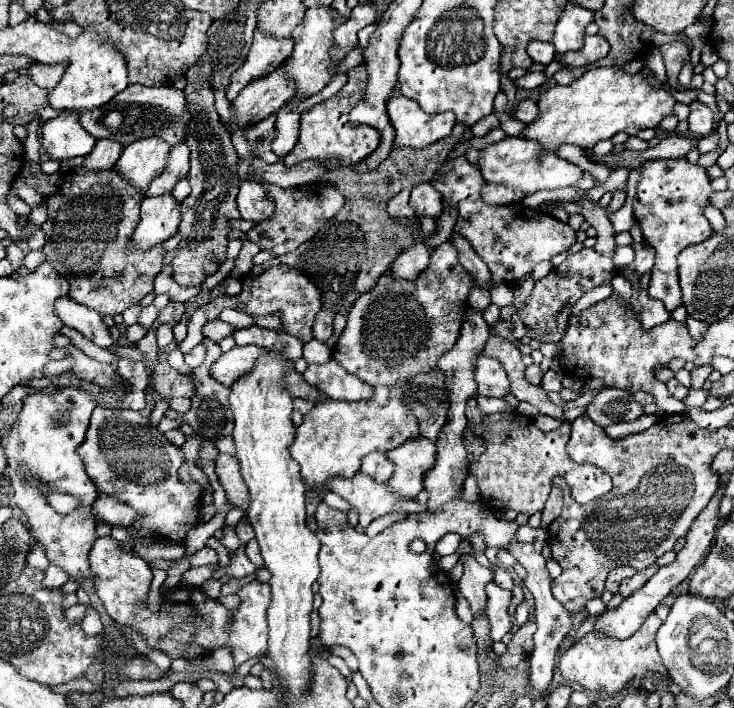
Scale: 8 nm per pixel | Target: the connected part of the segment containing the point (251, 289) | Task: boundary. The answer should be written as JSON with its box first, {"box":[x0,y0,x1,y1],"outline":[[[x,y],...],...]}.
{"box":[206,266,322,344],"outline":[[[272,266],[264,270],[258,278],[246,280],[238,296],[220,296],[214,302],[210,302],[206,308],[206,316],[208,320],[216,320],[222,308],[236,308],[238,304],[246,304],[248,314],[276,314],[282,320],[284,330],[306,344],[314,338],[312,324],[314,324],[314,316],[322,308],[322,296],[316,284],[308,276],[304,276],[300,270],[294,270],[294,268],[280,270],[280,266]]]}

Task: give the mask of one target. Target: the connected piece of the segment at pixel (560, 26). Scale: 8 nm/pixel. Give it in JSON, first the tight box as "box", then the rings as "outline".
{"box":[554,2,594,54],"outline":[[[568,2],[568,6],[564,8],[558,24],[556,24],[556,32],[554,32],[554,48],[558,54],[564,54],[568,50],[580,50],[582,48],[582,38],[584,38],[584,28],[592,22],[594,12]]]}

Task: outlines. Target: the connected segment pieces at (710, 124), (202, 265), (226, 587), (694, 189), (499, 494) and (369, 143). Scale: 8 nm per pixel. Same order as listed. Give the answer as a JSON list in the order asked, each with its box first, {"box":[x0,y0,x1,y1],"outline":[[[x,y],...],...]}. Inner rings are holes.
[{"box":[688,100,714,138],"outline":[[[694,100],[694,102],[690,104],[688,126],[690,126],[690,132],[692,132],[694,136],[698,136],[698,138],[712,134],[712,132],[714,132],[714,114],[712,114],[712,110],[710,110],[706,104]]]},{"box":[172,50,240,286],"outline":[[[208,50],[200,56],[200,62],[196,66],[188,68],[186,88],[184,96],[188,100],[188,112],[190,120],[186,126],[186,144],[190,146],[190,172],[188,182],[192,186],[190,196],[182,202],[182,242],[178,244],[178,256],[172,260],[174,280],[180,286],[200,286],[206,276],[214,274],[220,264],[224,262],[226,252],[226,236],[230,228],[226,226],[228,220],[240,218],[238,206],[236,206],[236,194],[238,194],[238,154],[230,142],[230,134],[224,128],[224,124],[218,118],[218,112],[214,108],[214,90],[212,90],[212,58]]]},{"box":[218,574,256,601],"outline":[[[255,574],[246,576],[241,579],[231,578],[228,582],[222,585],[221,593],[220,593],[220,597],[218,598],[218,601],[221,601],[221,598],[223,596],[227,596],[230,594],[236,594],[241,587],[253,581],[254,579],[256,579]]]},{"box":[634,160,712,312],"outline":[[[656,160],[642,166],[642,178],[634,196],[634,216],[642,228],[644,242],[656,250],[656,262],[650,272],[648,296],[660,300],[668,312],[682,306],[682,292],[678,286],[676,256],[692,246],[710,238],[712,226],[704,216],[704,208],[710,204],[712,186],[706,170],[698,164],[682,160]]]},{"box":[466,398,612,514],"outline":[[[474,398],[466,402],[466,420],[468,428],[476,428],[476,422],[484,422],[484,444],[486,450],[470,464],[470,474],[476,476],[480,498],[486,508],[492,510],[506,510],[512,508],[516,512],[534,514],[544,508],[544,502],[552,490],[552,478],[565,478],[571,491],[572,498],[579,504],[587,504],[604,496],[612,482],[599,468],[592,466],[578,466],[566,454],[566,442],[570,438],[570,424],[564,422],[554,432],[542,432],[536,424],[520,416],[518,412],[504,412],[504,414],[490,414],[480,416],[480,406]]]},{"box":[284,66,380,168],"outline":[[[356,66],[348,72],[348,80],[344,84],[344,88],[334,94],[330,100],[324,100],[316,106],[312,106],[310,110],[302,112],[300,118],[300,138],[298,144],[294,146],[294,150],[284,158],[284,164],[290,168],[302,160],[324,160],[324,158],[338,158],[342,160],[346,166],[354,166],[360,160],[364,160],[368,154],[372,154],[378,148],[380,142],[380,134],[376,128],[372,126],[364,126],[364,124],[352,124],[348,120],[350,110],[356,106],[356,102],[364,96],[368,84],[368,72],[366,66]]]}]

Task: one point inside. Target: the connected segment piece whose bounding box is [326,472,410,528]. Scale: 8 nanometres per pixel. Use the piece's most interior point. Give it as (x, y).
(372, 499)

